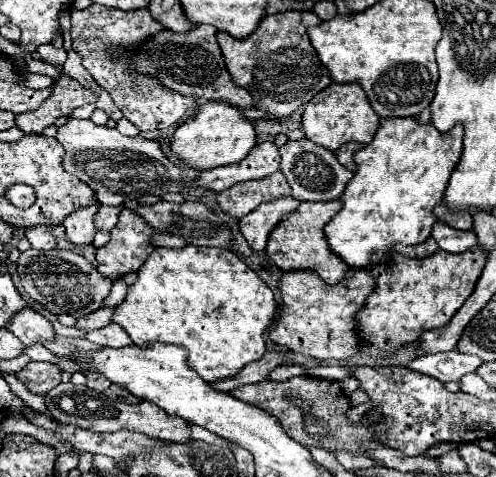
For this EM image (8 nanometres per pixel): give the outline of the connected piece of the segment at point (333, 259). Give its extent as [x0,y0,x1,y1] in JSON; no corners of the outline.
[267,200,351,286]

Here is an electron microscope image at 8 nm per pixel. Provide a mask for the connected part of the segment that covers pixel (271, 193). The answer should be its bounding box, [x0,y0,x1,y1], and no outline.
[217,170,291,218]

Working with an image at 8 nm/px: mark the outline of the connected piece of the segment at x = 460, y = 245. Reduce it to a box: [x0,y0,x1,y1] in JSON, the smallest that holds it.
[431,222,477,252]

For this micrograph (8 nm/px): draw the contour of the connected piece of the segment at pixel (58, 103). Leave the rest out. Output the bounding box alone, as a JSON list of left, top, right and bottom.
[15,74,97,134]

